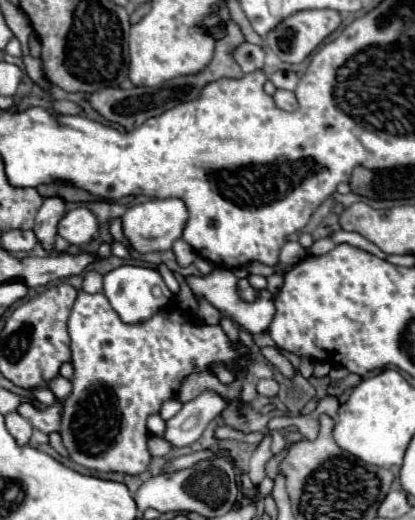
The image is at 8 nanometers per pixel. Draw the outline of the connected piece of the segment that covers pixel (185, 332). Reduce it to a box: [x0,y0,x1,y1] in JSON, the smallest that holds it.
[62,291,250,475]

